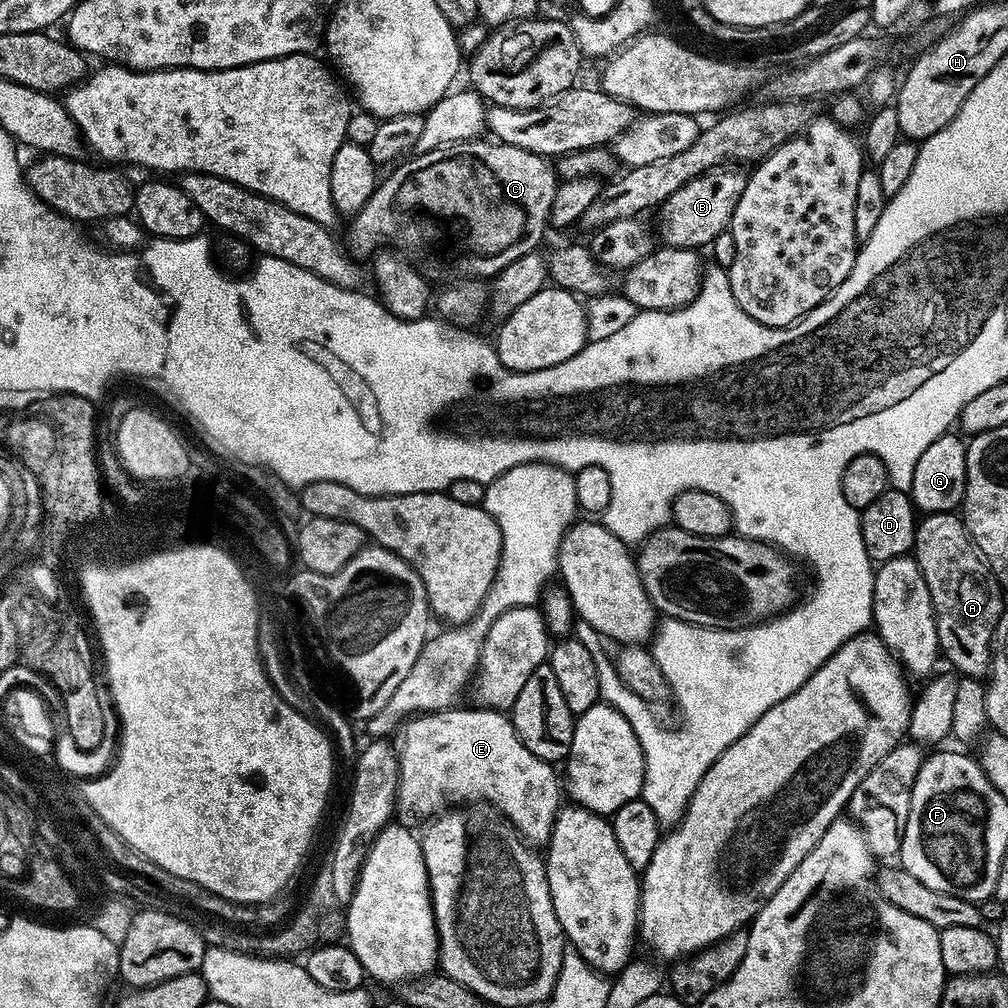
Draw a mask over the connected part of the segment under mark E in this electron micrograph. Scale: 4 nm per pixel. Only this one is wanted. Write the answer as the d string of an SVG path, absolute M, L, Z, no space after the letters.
M464 707L417 714L399 725L394 739L398 761L395 819L415 829L445 807L444 792L453 792L460 799L457 801L469 805L483 802L495 808L529 844L547 845L562 807L562 784L556 781L555 767L526 750L503 711Z

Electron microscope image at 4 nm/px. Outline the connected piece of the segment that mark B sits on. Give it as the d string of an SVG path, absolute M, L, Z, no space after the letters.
M721 166L686 182L682 190L674 190L658 209L660 236L664 239L661 241L669 248L707 249L718 234L729 231L734 206L738 206L738 198L742 198L747 181L747 175L739 167Z

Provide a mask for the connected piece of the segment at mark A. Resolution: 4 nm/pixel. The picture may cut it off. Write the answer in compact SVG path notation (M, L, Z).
M955 511L927 513L916 526L914 558L922 570L922 578L926 578L926 590L930 590L943 659L948 659L957 668L957 673L965 672L968 676L983 677L990 668L992 641L996 634L998 618L1006 611L1005 593L996 583L996 578L988 569L984 557L972 543L972 537L968 535L968 528L963 519Z

